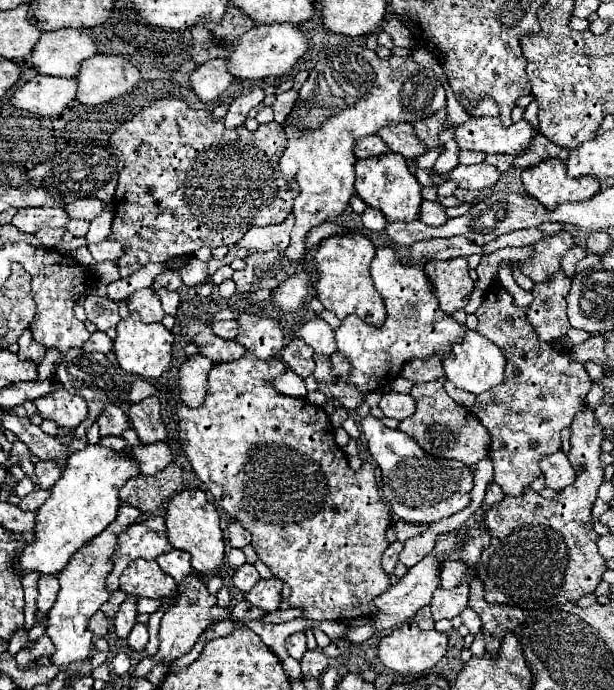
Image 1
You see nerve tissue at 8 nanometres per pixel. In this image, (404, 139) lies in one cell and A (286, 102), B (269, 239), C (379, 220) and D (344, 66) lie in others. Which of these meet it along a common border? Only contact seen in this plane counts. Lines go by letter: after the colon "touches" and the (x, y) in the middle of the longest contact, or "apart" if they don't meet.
A: apart
B: apart
C: apart
D: touches (391, 123)

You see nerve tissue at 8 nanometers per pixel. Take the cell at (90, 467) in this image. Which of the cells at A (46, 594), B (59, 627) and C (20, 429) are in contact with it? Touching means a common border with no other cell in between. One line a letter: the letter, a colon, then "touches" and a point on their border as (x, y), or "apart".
A: touches (47, 574)
B: touches (92, 539)
C: touches (67, 460)

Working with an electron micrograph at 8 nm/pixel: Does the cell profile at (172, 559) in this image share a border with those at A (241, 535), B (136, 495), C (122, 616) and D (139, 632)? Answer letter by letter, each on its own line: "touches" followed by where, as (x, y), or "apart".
A: apart
B: apart
C: apart
D: apart

